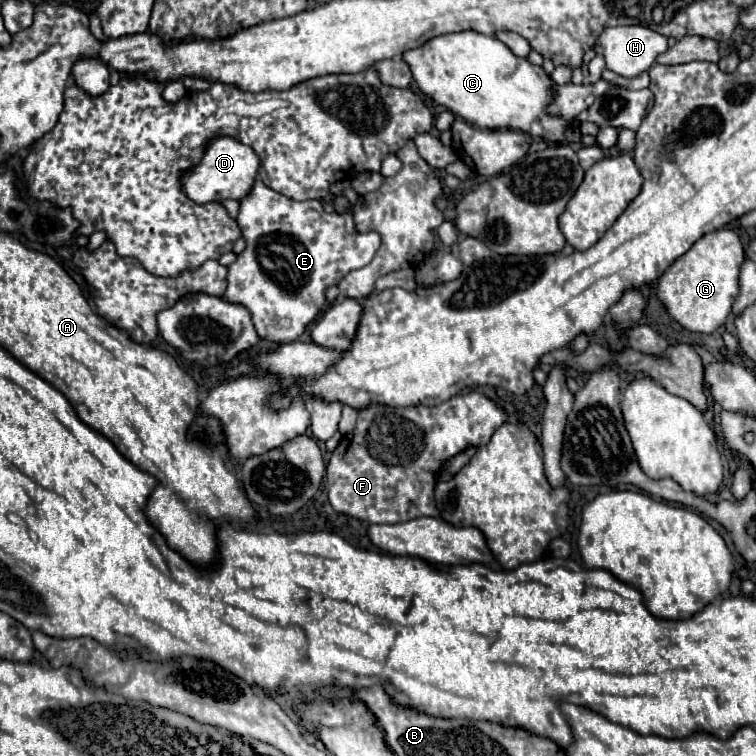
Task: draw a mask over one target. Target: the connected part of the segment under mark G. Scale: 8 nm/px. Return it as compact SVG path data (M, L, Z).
M718 229L700 237L680 255L658 279L658 297L674 321L696 333L714 333L726 323L732 303L740 291L738 273L744 263L744 249L732 229Z

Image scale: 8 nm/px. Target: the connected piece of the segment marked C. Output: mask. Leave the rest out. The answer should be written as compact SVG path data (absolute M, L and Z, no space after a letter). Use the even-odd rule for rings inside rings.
M476 31L446 33L426 41L420 49L402 53L402 57L408 63L418 89L464 121L480 129L512 127L554 143L564 141L568 121L544 115L552 79L542 67L512 55L496 37L486 37Z

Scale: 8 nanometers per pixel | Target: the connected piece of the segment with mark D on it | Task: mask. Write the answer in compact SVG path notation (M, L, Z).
M216 137L206 145L200 163L182 171L180 185L182 185L182 191L196 203L224 201L224 199L238 201L250 191L258 175L258 167L260 167L260 159L248 145L232 137Z

